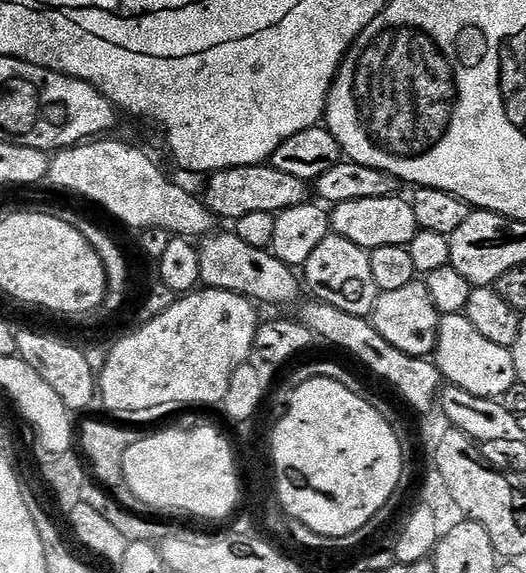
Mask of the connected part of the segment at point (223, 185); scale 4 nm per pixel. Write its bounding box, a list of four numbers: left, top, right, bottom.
[203,164,311,221]

